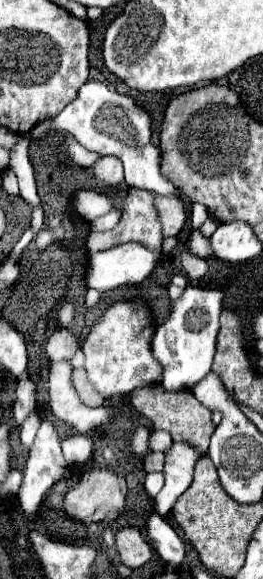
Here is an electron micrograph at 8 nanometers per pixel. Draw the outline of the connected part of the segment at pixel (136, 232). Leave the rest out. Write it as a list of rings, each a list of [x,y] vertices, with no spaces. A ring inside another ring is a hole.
[[[129,189],[119,225],[105,233],[91,231],[87,237],[89,253],[105,251],[127,241],[141,243],[151,251],[161,251],[163,235],[161,235],[161,225],[157,221],[157,211],[153,207],[153,197],[155,195],[149,191]]]

